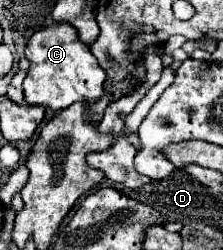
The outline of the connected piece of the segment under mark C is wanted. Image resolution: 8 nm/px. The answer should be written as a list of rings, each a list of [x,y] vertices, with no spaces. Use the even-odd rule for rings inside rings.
[[[54,23],[36,31],[26,43],[24,57],[30,61],[30,69],[24,79],[24,97],[30,105],[44,105],[60,111],[74,101],[98,101],[102,97],[106,73],[90,53],[88,45],[82,45],[72,25]]]

